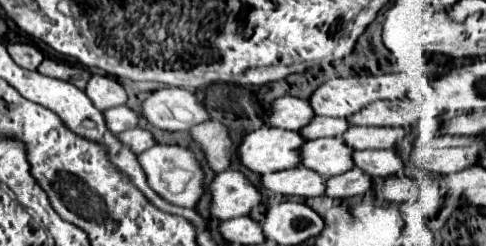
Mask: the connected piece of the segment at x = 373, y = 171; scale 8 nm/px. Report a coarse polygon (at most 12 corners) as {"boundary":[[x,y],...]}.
{"boundary":[[396,149],[352,153],[372,177],[392,177],[406,161]]}

